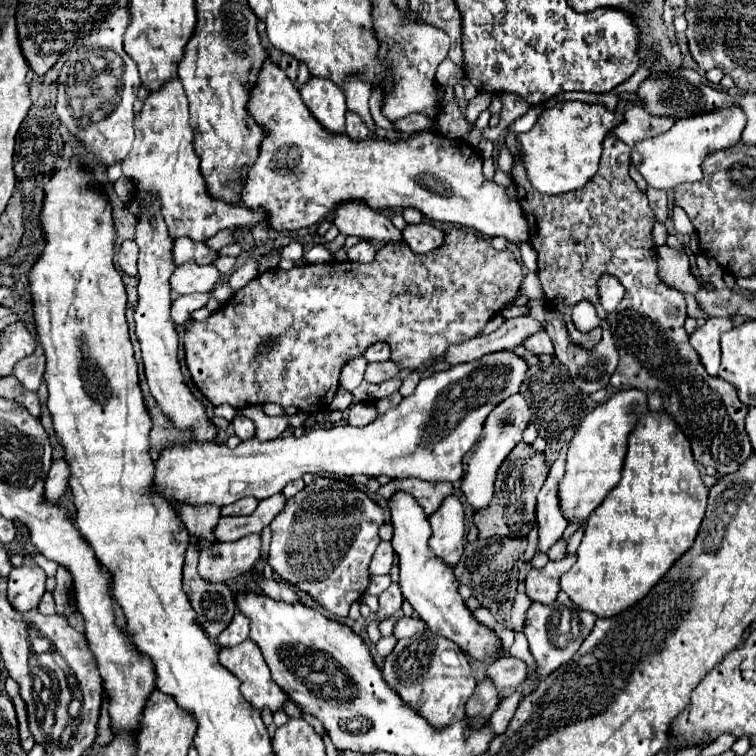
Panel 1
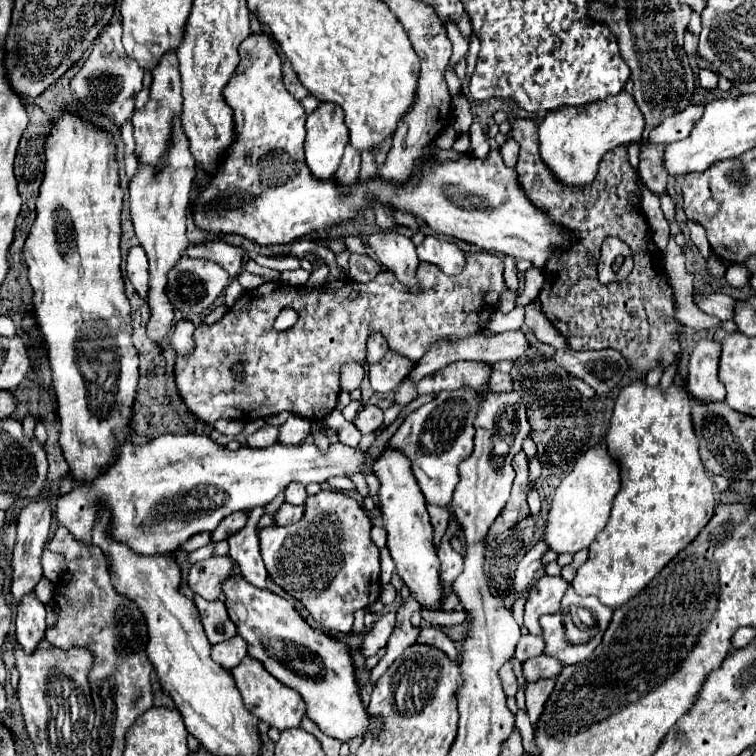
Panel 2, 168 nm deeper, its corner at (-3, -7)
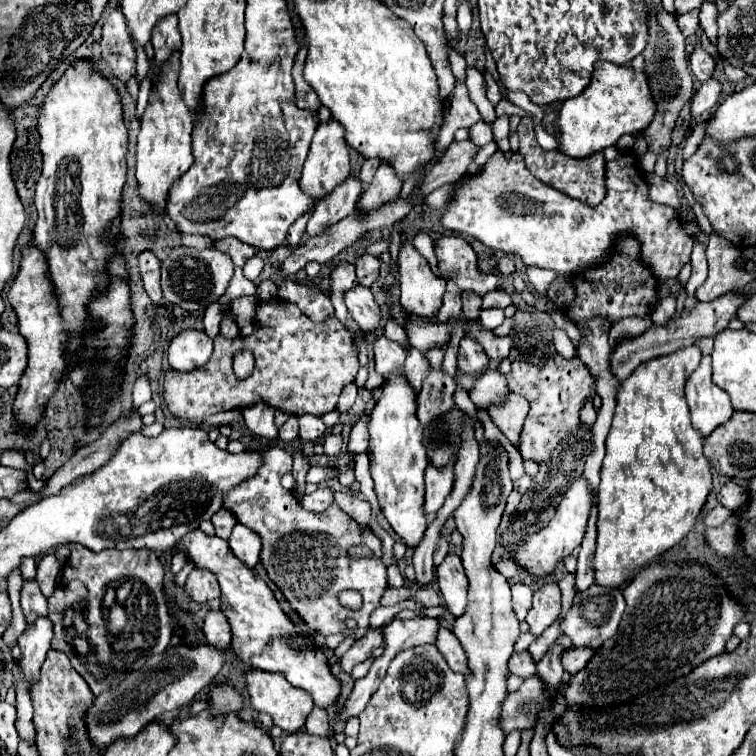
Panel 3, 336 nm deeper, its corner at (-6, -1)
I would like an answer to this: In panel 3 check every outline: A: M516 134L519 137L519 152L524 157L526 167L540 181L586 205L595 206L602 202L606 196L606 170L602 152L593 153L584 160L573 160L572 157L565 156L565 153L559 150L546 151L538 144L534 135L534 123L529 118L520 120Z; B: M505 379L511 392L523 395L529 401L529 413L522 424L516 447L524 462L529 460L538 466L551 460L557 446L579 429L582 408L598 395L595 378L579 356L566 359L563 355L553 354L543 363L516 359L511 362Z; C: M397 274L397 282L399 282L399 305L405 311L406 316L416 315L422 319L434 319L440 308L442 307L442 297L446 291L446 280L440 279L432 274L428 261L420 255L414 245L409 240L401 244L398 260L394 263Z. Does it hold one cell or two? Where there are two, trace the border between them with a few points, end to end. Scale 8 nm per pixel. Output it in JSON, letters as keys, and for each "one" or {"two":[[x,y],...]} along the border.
{"A":"one","B":"one","C":"one"}

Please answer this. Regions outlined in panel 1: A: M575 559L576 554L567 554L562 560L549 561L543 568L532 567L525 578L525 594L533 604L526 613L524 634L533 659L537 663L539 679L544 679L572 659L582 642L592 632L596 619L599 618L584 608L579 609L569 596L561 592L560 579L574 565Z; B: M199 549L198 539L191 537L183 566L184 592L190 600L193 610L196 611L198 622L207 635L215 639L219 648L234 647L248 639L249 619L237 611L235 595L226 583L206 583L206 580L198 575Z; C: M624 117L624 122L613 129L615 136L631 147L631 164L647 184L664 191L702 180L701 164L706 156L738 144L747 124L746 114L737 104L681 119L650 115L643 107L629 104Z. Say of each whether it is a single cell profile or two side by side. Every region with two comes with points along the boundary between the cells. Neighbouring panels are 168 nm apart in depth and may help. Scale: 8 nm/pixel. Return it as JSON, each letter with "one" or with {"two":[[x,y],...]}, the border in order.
{"A":{"two":[[560,592],[550,604],[537,601],[533,603]]},"B":{"two":[[237,611],[227,625],[215,639]]},"C":{"two":[[677,119],[671,127],[661,134],[646,137],[631,147]]}}

